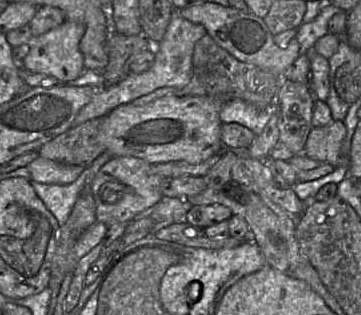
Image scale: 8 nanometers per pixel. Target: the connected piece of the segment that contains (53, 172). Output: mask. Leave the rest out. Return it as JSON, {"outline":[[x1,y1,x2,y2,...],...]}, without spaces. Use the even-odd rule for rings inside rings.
{"outline":[[40,156,26,167,34,181,57,185,73,183,86,169,83,166,61,164]]}

